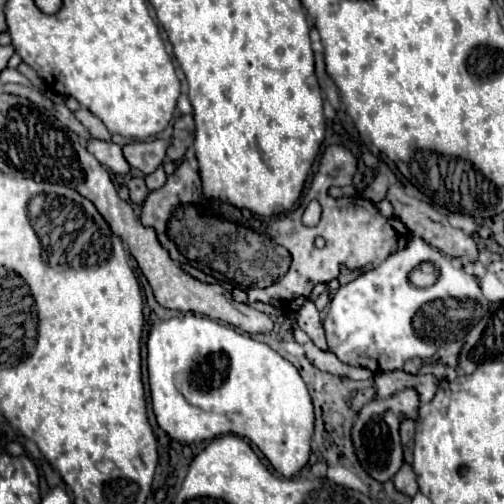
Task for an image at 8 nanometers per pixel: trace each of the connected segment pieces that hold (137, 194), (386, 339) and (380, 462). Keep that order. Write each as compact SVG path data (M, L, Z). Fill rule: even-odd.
M126 176L126 186L128 186L128 190L130 190L130 200L134 202L134 204L142 204L142 200L144 200L144 196L148 194L148 188L146 188L146 184L144 184L144 180L140 178L140 176Z
M412 238L410 244L394 254L390 254L378 268L360 274L350 284L338 288L336 296L330 302L330 310L324 318L324 330L328 348L350 366L364 366L374 372L390 372L402 368L410 358L430 358L440 346L450 340L460 340L466 332L486 316L492 302L484 298L480 282L474 274L464 272L462 266L454 266L438 248L432 248L422 238ZM422 262L432 262L438 270L438 282L430 288L416 288L410 284L408 274Z
M412 388L396 392L388 400L376 398L368 402L366 406L362 406L352 426L352 444L354 444L356 458L368 476L384 484L400 470L404 460L402 460L402 444L398 436L398 426L404 418L416 418L416 416L418 416L418 394Z

